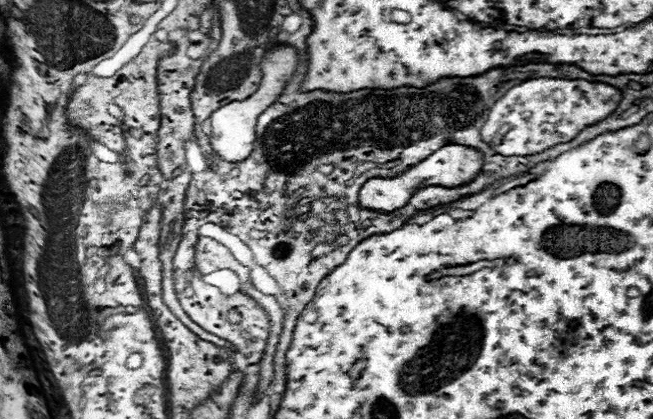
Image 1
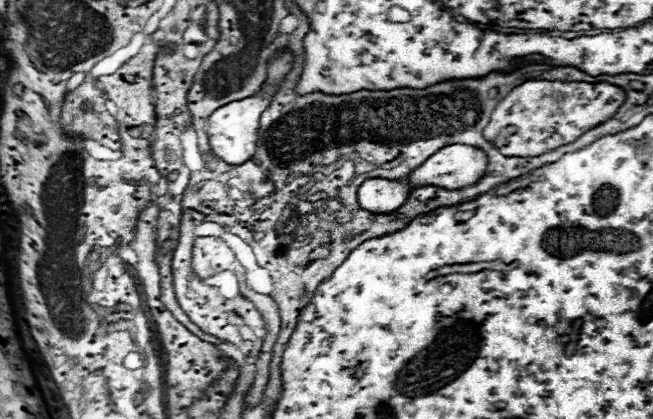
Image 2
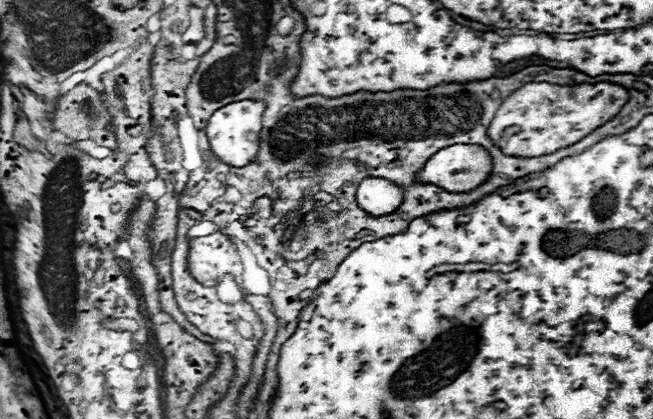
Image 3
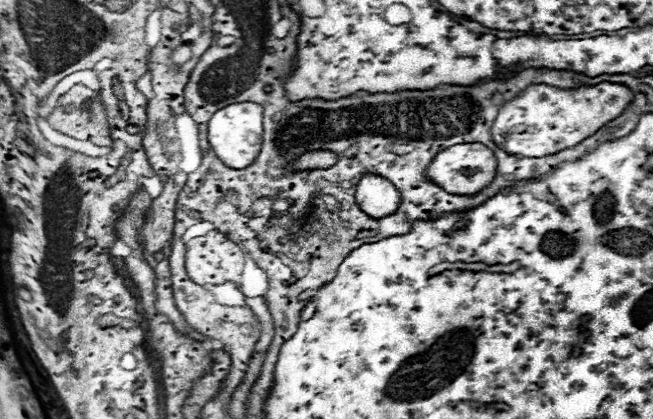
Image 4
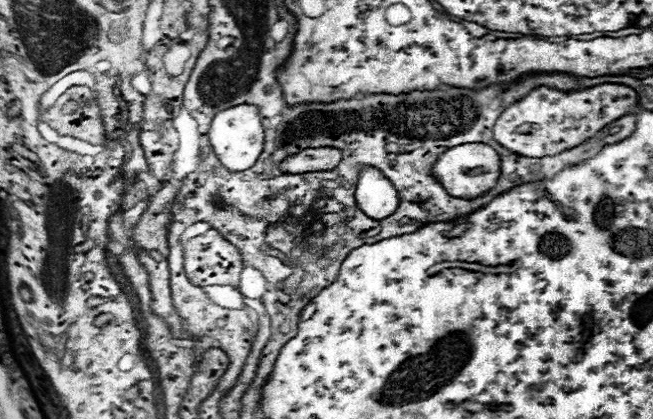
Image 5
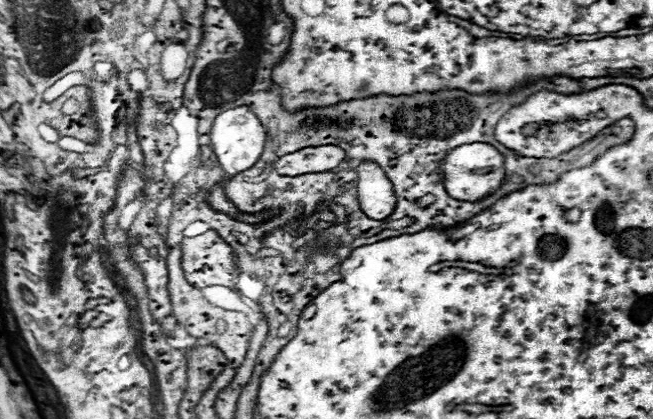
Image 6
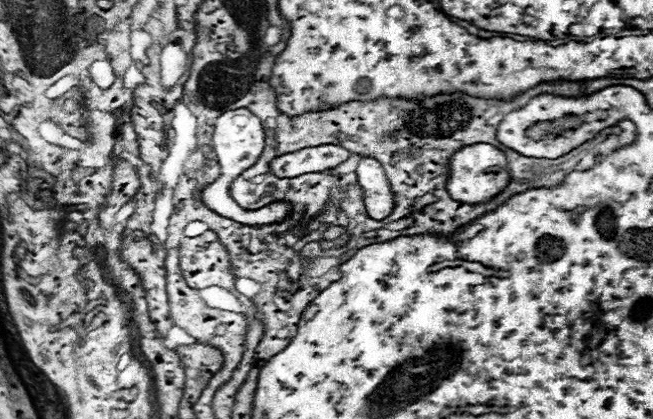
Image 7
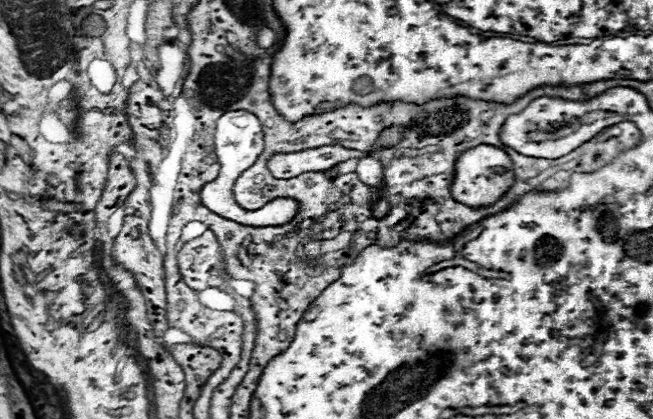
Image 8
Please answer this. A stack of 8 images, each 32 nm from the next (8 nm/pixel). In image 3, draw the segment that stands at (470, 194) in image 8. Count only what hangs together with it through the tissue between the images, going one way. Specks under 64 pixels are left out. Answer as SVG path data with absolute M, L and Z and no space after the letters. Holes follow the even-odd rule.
M454 144L438 150L416 178L424 184L436 184L448 192L466 192L490 176L490 154L478 144Z

